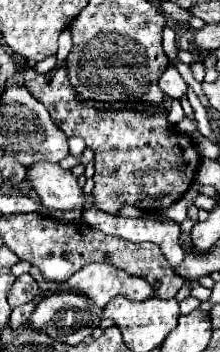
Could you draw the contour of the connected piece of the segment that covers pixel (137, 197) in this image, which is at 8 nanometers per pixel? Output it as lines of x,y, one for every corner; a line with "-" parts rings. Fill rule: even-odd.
65,66
53,72
53,78
47,80
45,76
37,74
33,68
27,68
25,74
25,86
31,90
31,94
45,104
49,110
53,122
67,134
67,136
81,136
87,146
93,148
95,152
95,204
97,208
117,214
119,208
123,206
135,206
139,210
161,210
169,208
173,202
177,202
193,184
197,166
199,166
199,154
197,148
193,146
189,136
183,136
175,130
169,130
169,120
167,112
151,112
151,110
119,110
119,112
105,112
89,106
87,102
77,102
77,94
73,86
69,86
67,80
67,70

